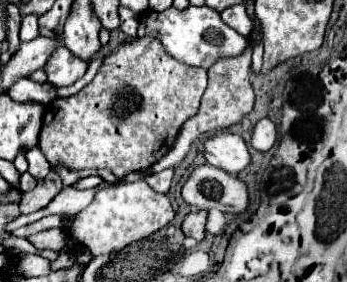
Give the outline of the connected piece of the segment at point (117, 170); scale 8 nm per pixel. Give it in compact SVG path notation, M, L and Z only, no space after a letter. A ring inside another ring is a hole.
M152 34L122 44L118 52L106 56L94 80L86 84L78 94L68 98L54 98L46 106L38 146L46 156L46 160L50 162L50 174L38 180L34 190L22 196L20 200L22 214L30 214L44 208L64 188L62 178L56 172L56 166L66 166L68 170L110 170L114 176L122 178L134 170L152 168L172 148L182 124L188 118L196 116L208 78L204 68L188 66L172 58L160 44L162 42Z

